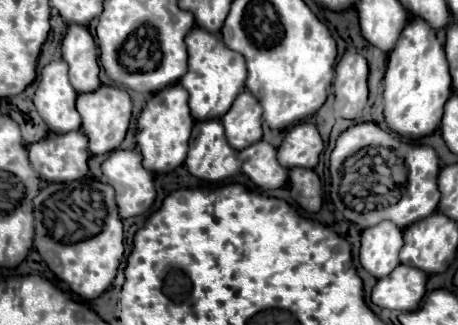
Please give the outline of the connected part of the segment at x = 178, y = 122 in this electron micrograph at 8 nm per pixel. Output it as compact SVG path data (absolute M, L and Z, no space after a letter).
M180 84L164 88L162 92L158 92L158 96L152 96L148 100L146 108L138 116L136 126L138 126L136 138L142 152L144 168L156 174L168 174L176 170L186 162L188 140L194 126L194 118L190 116L190 108L188 108L188 92Z

